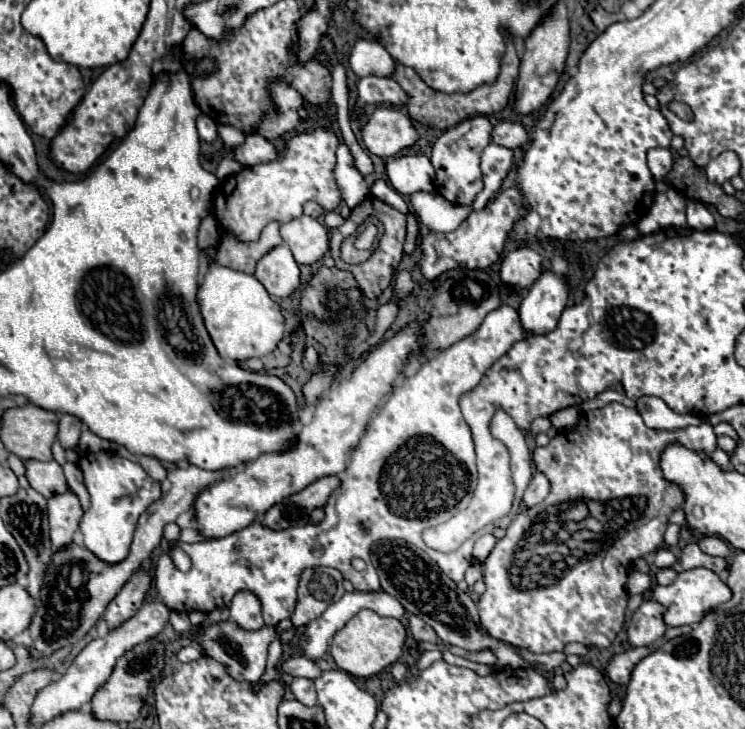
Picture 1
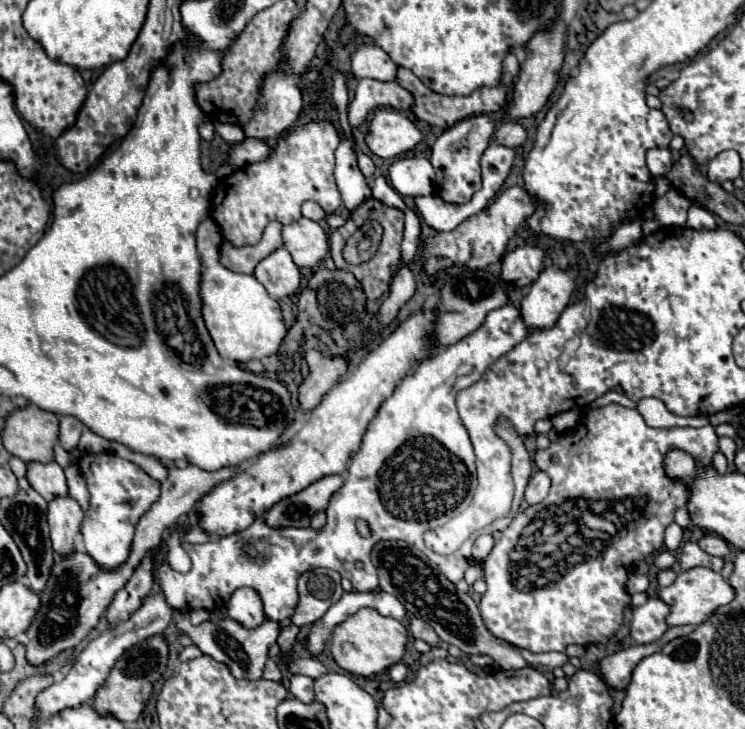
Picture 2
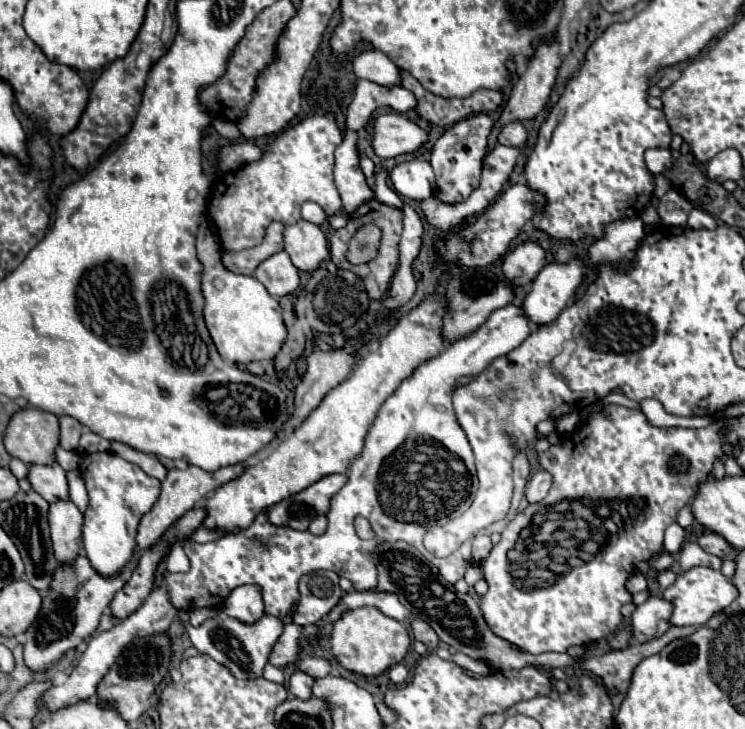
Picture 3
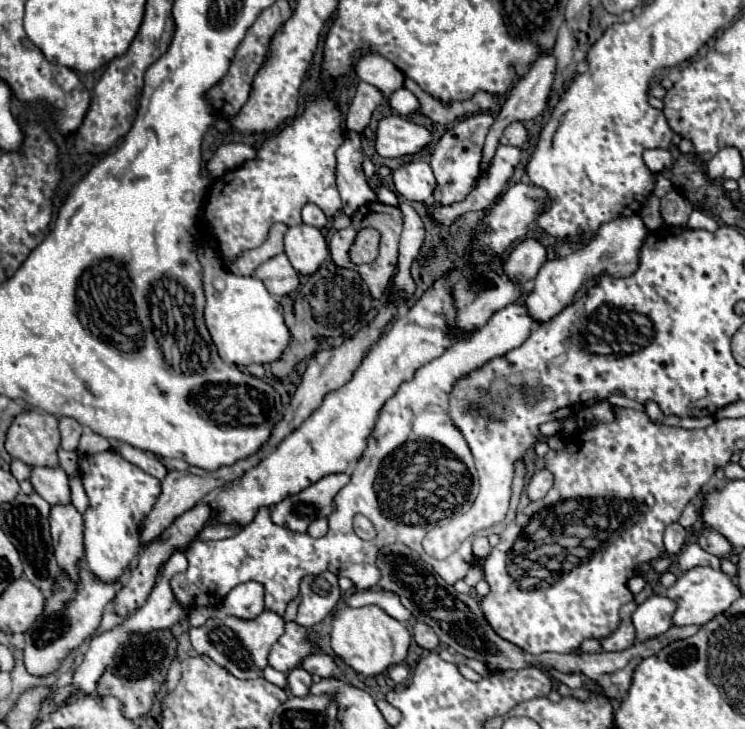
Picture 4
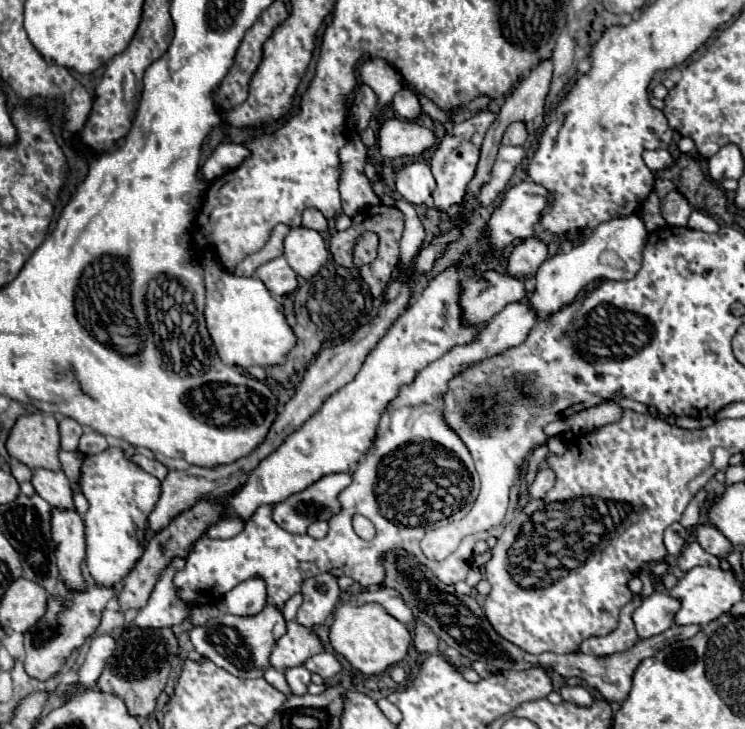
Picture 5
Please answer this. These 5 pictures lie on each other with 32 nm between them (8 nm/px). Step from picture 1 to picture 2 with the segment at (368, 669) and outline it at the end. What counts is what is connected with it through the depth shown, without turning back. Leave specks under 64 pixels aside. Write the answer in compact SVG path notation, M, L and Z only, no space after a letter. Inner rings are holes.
M360 608L356 614L348 616L348 620L340 622L334 628L330 652L340 668L358 676L374 676L390 668L392 664L400 662L406 644L408 644L408 630L402 626L402 622L388 616L380 616L374 608Z

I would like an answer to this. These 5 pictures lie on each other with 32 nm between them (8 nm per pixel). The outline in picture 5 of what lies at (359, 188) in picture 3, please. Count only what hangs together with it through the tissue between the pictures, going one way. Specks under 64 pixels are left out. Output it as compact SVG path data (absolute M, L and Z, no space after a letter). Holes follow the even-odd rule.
M358 136L350 138L350 142L340 150L342 176L340 176L340 194L342 194L342 212L346 216L354 216L360 208L380 204L380 198L374 194L370 180L364 174L364 166L368 160L366 146Z

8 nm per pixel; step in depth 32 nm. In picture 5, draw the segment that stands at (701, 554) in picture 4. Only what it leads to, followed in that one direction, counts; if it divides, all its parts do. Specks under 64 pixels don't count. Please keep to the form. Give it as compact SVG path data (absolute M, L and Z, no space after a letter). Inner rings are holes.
M692 542L678 556L678 566L680 566L682 572L692 570L694 566L712 566L712 568L718 568L720 560L716 556L708 554L706 550L702 550L702 546L698 542Z

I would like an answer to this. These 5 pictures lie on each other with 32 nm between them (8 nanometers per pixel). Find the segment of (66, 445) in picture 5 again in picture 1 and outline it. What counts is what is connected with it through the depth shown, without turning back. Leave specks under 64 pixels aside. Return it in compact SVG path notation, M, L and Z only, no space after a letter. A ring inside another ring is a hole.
M62 414L60 416L58 440L60 440L60 444L62 444L64 450L70 450L70 448L78 446L80 432L82 432L82 422L76 416L70 416L70 414Z

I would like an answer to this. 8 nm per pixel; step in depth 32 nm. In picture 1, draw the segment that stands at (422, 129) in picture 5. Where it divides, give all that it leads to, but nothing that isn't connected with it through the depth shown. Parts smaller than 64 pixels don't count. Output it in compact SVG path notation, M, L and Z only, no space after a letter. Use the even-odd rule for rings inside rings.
M380 106L362 128L362 138L372 154L392 158L404 148L410 148L418 140L418 132L410 116L404 116L396 108Z

